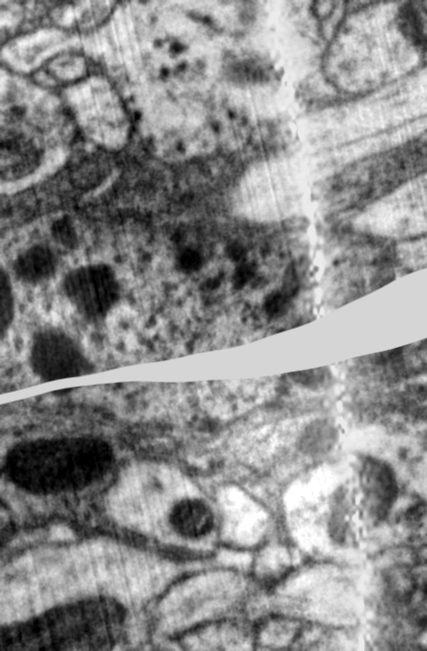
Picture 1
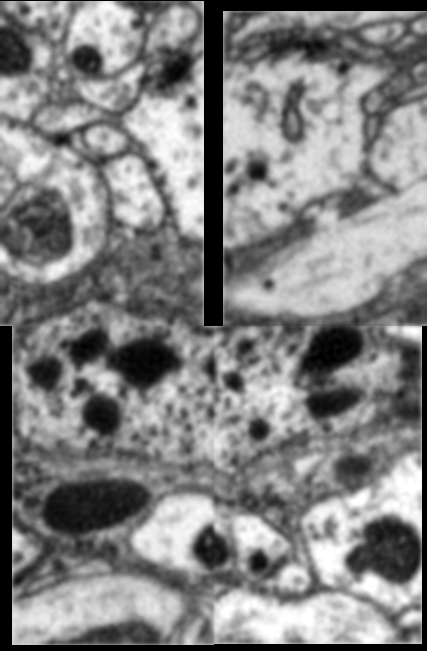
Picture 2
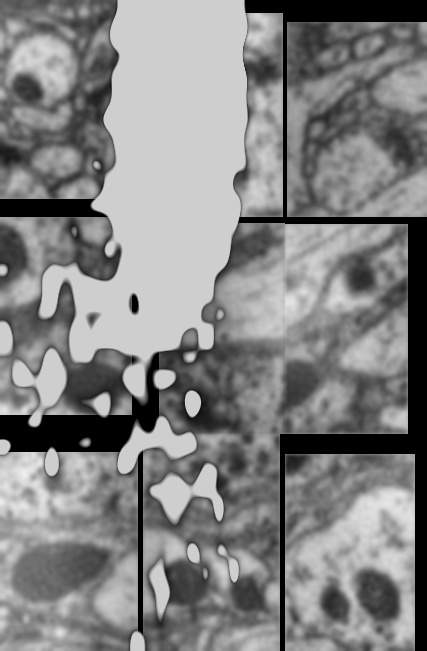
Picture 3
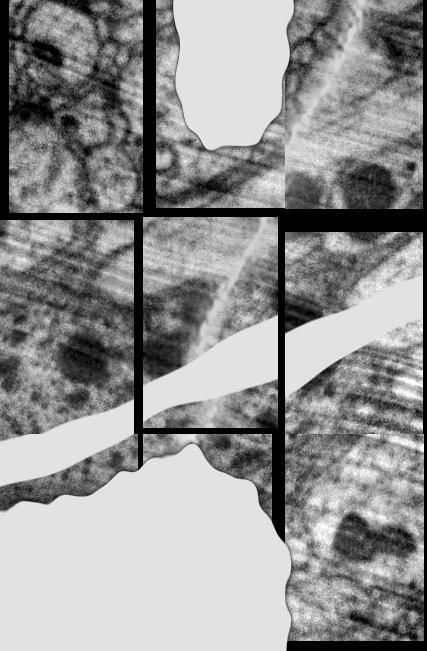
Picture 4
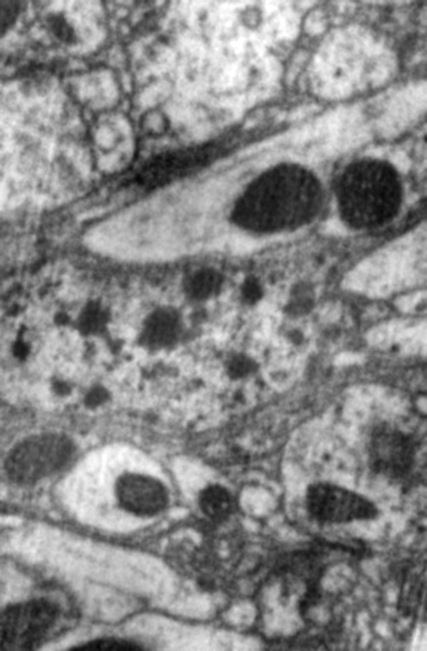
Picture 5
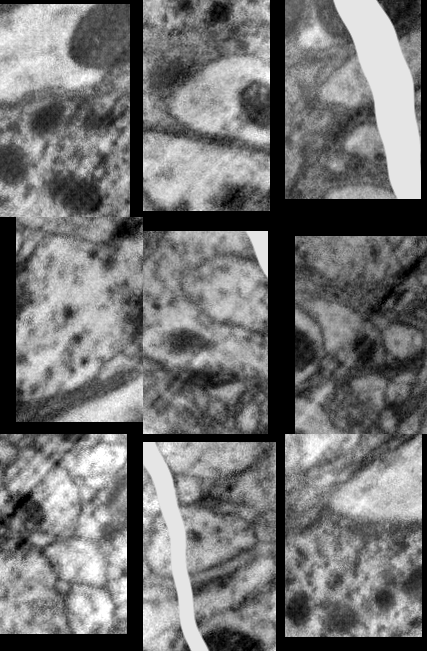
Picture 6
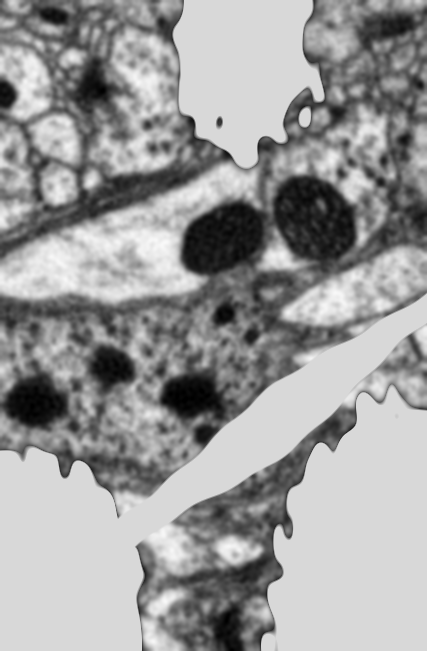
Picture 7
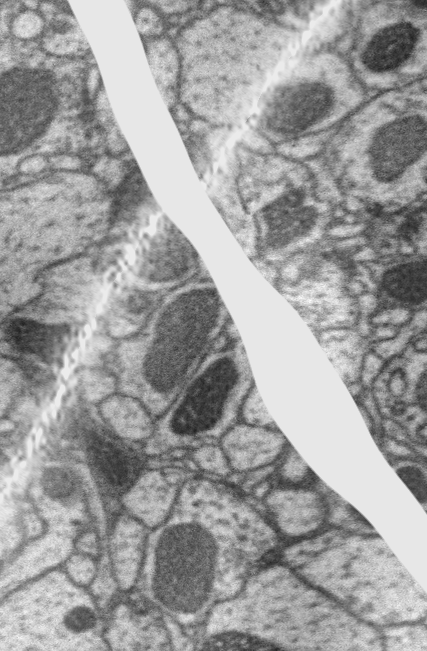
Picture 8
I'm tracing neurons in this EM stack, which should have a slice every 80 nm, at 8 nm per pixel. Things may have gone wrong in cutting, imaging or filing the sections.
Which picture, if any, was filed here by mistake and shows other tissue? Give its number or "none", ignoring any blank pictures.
8

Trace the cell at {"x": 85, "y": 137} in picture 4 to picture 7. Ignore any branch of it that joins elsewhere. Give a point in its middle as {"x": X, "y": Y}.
{"x": 53, "y": 135}

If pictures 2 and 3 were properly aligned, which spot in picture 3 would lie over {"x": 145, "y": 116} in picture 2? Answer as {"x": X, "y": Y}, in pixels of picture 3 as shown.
{"x": 86, "y": 135}

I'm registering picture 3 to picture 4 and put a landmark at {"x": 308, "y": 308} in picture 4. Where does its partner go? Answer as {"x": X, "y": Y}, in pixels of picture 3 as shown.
{"x": 298, "y": 376}

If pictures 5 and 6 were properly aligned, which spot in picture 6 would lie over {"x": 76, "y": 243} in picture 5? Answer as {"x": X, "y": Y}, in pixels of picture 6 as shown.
{"x": 344, "y": 501}

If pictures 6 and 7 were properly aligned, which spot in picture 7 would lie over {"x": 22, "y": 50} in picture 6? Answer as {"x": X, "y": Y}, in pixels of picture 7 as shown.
{"x": 131, "y": 255}

